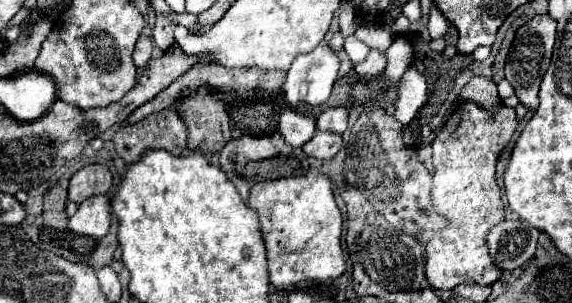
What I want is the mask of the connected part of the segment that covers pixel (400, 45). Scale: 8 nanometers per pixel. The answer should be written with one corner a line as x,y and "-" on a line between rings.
397,35
385,55
387,55
385,75
395,85
401,79
401,75
405,73
405,69
413,61
413,45
405,35

